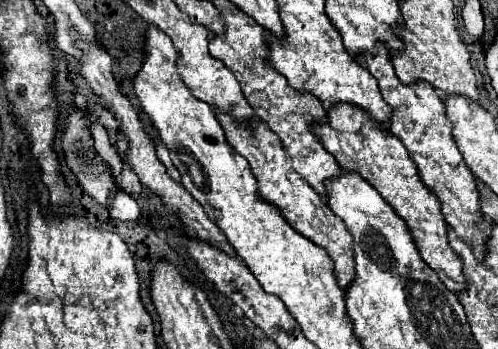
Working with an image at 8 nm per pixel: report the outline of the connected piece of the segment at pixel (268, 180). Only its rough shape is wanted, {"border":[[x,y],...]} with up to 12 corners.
{"border":[[260,120],[260,136],[232,128],[260,194],[334,260],[340,288],[356,276],[352,234],[292,168]]}

